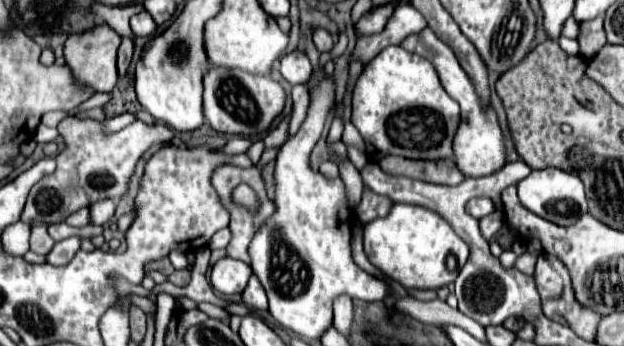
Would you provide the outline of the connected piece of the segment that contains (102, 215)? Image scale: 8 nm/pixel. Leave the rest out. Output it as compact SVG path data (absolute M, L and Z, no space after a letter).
M102 200L102 202L96 202L90 210L92 210L92 224L106 224L112 216L114 216L114 208L116 208L116 202L114 200Z

